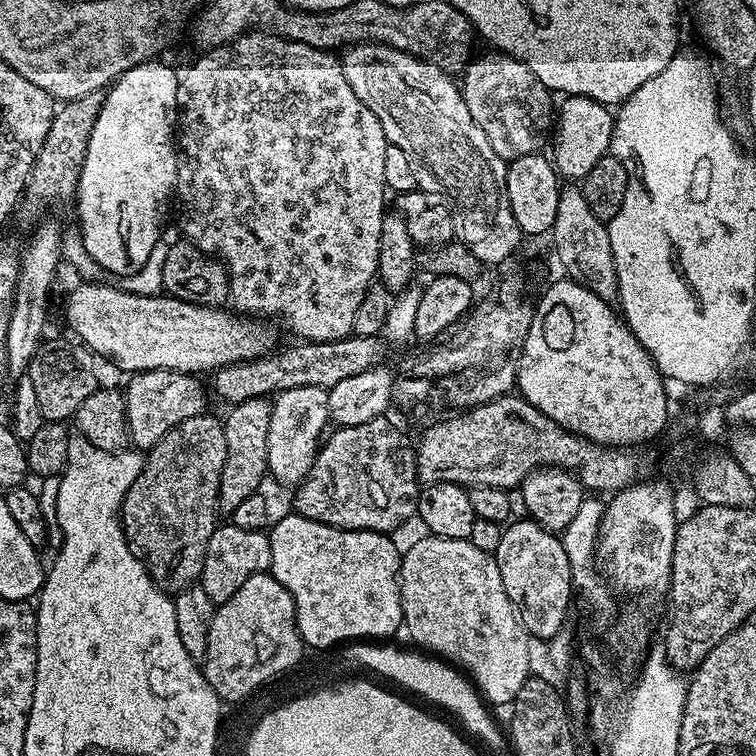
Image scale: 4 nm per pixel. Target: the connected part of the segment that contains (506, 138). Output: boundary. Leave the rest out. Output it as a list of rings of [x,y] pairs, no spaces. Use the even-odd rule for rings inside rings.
[[[488,50],[485,56],[477,55],[468,61],[462,73],[462,91],[470,118],[478,122],[486,142],[494,146],[494,154],[505,162],[523,156],[535,156],[550,136],[554,124],[553,93],[548,91],[528,67],[505,52]]]

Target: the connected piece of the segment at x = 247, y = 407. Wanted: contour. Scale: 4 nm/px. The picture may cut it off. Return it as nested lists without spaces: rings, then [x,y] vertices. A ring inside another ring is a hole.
[[[259,396],[241,404],[233,404],[227,409],[228,417],[223,417],[226,434],[226,466],[222,470],[220,483],[221,513],[231,514],[238,502],[257,495],[260,483],[269,475],[267,462],[267,435],[270,431],[271,399]]]

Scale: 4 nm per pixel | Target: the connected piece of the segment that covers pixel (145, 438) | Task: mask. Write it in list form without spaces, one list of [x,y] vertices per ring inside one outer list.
[[[150,370],[137,372],[129,380],[132,381],[123,393],[128,439],[133,449],[151,450],[170,429],[186,422],[186,418],[205,415],[204,388],[195,375],[174,370]]]

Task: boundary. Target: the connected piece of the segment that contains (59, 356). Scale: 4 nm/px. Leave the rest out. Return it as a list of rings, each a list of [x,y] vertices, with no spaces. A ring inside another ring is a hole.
[[[50,340],[41,343],[34,354],[34,358],[28,364],[26,378],[34,382],[34,394],[38,397],[38,406],[45,421],[64,422],[75,417],[78,406],[82,406],[82,402],[86,402],[86,398],[90,398],[90,394],[96,392],[97,361],[93,353],[79,342],[67,344],[64,340]]]

